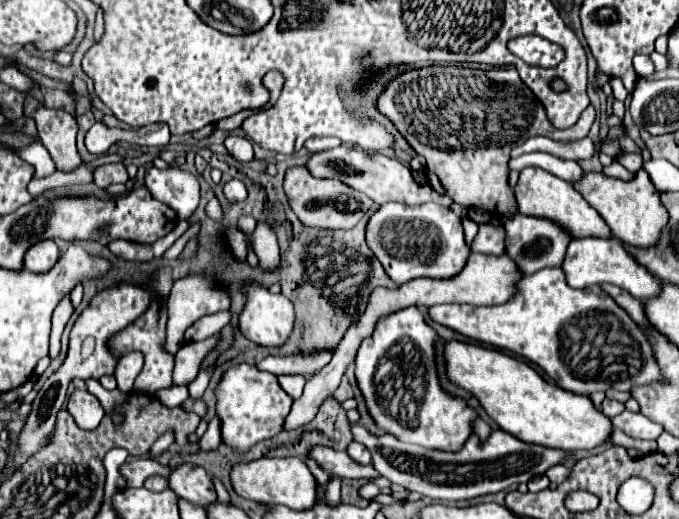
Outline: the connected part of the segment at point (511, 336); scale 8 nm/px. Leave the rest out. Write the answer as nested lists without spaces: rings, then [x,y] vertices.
[[[559,267],[541,269],[533,275],[527,275],[519,281],[519,293],[513,301],[495,307],[473,307],[473,305],[435,305],[429,309],[433,321],[447,325],[461,335],[475,339],[479,343],[511,351],[539,365],[561,389],[591,395],[595,391],[631,391],[633,387],[649,385],[655,381],[663,381],[661,369],[657,365],[653,345],[643,327],[639,327],[627,313],[621,309],[607,293],[601,291],[599,285],[591,285],[589,289],[573,289],[565,285],[565,275]]]

